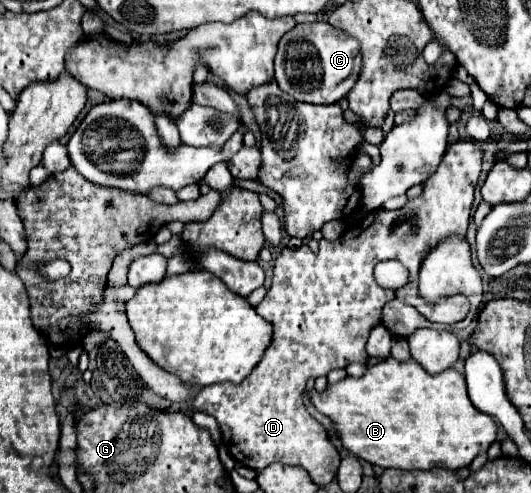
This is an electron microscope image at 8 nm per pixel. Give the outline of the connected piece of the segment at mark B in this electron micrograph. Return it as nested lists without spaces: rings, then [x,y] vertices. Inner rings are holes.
[[[393,356],[371,364],[363,376],[347,376],[337,384],[327,384],[323,392],[311,388],[315,408],[327,416],[345,450],[357,458],[399,470],[429,470],[433,466],[459,470],[473,462],[477,454],[487,452],[489,444],[497,438],[497,426],[491,416],[479,412],[465,390],[465,378],[455,368],[447,368],[435,376],[427,374],[413,358],[399,362]]]

